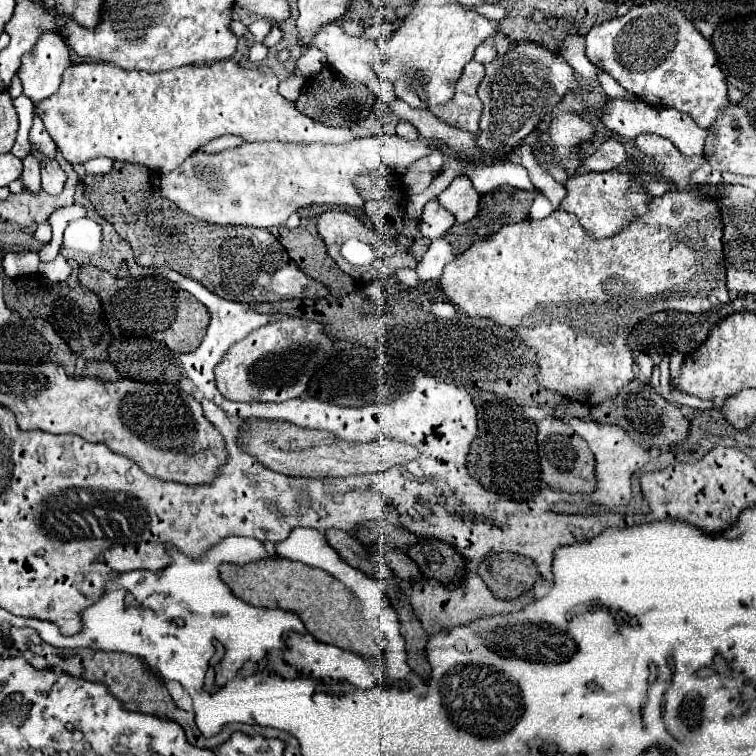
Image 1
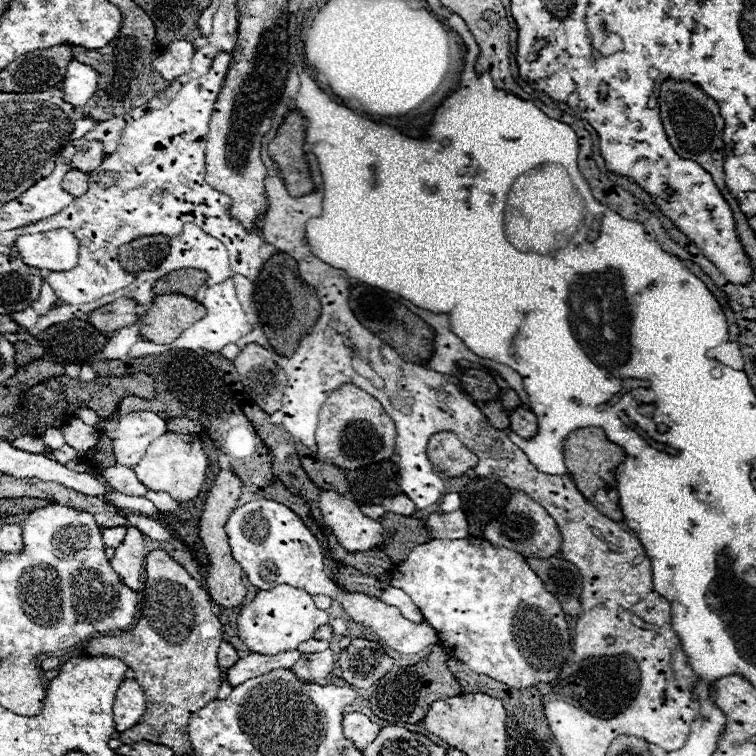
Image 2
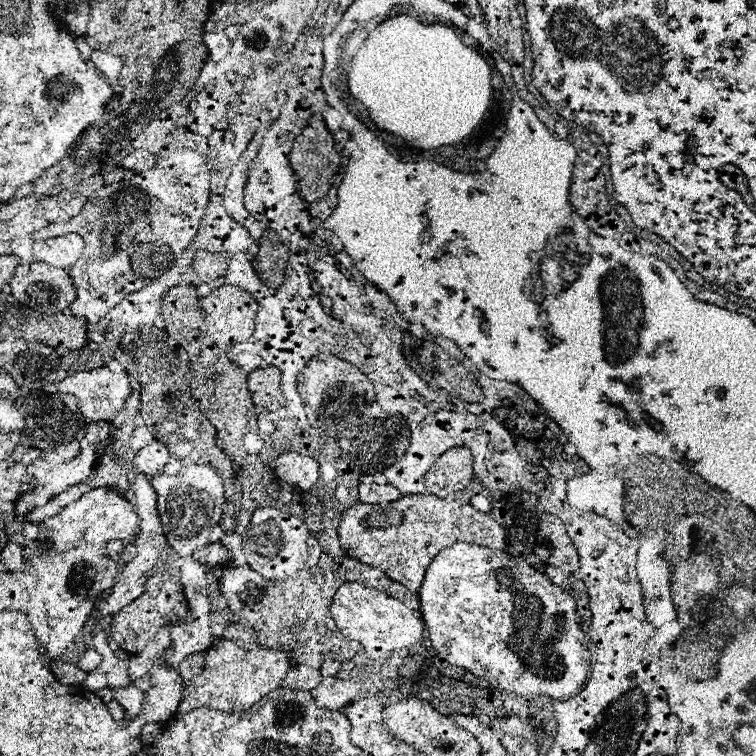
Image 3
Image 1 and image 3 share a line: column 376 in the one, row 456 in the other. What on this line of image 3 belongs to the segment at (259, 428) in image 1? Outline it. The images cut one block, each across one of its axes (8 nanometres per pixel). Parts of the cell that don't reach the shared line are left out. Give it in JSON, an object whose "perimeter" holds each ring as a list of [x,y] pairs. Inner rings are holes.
{"perimeter":[[[454,446],[432,464],[424,482],[426,488],[432,490],[436,496],[446,498],[452,492],[466,488],[472,480],[472,474],[472,452],[464,446]]]}

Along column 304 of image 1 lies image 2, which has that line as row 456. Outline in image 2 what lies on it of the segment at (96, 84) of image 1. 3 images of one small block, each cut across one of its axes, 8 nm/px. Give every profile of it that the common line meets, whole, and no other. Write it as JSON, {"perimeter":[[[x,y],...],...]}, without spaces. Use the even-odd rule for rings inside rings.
{"perimeter":[[[140,410],[126,414],[120,420],[102,418],[96,428],[112,438],[116,462],[132,468],[142,460],[148,444],[166,434],[166,420],[154,412]]]}

